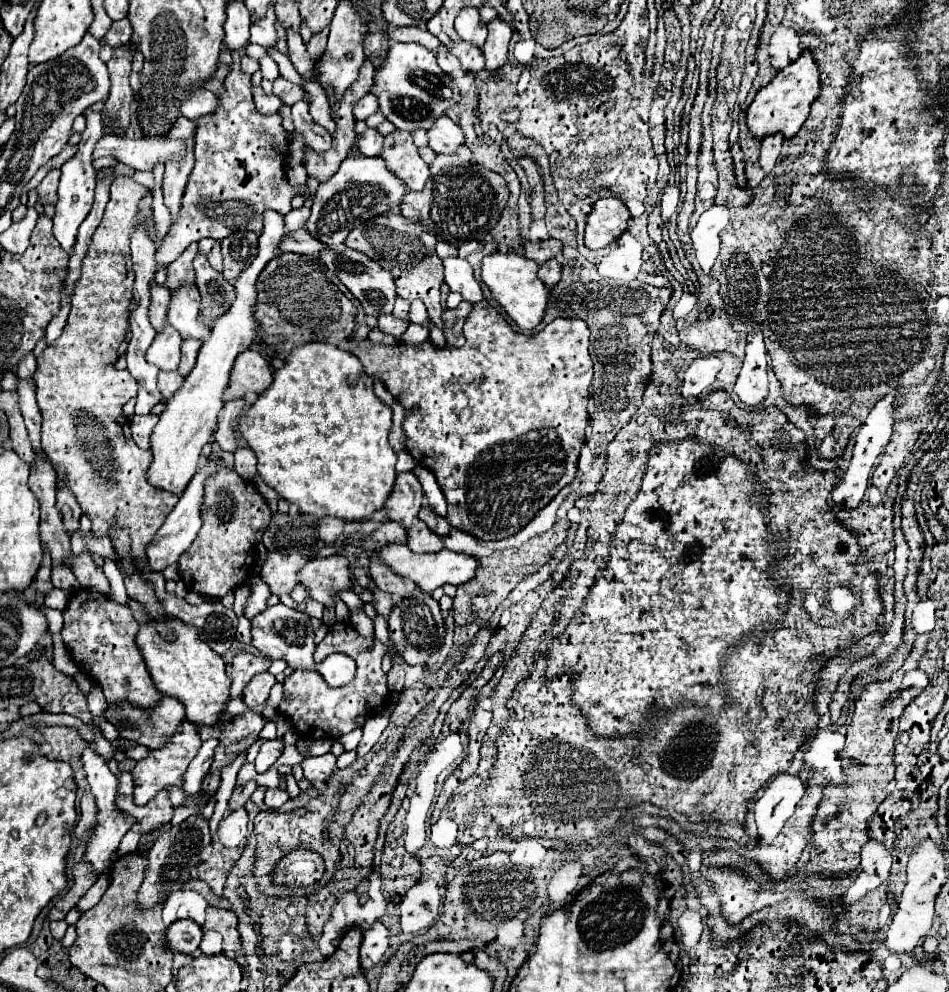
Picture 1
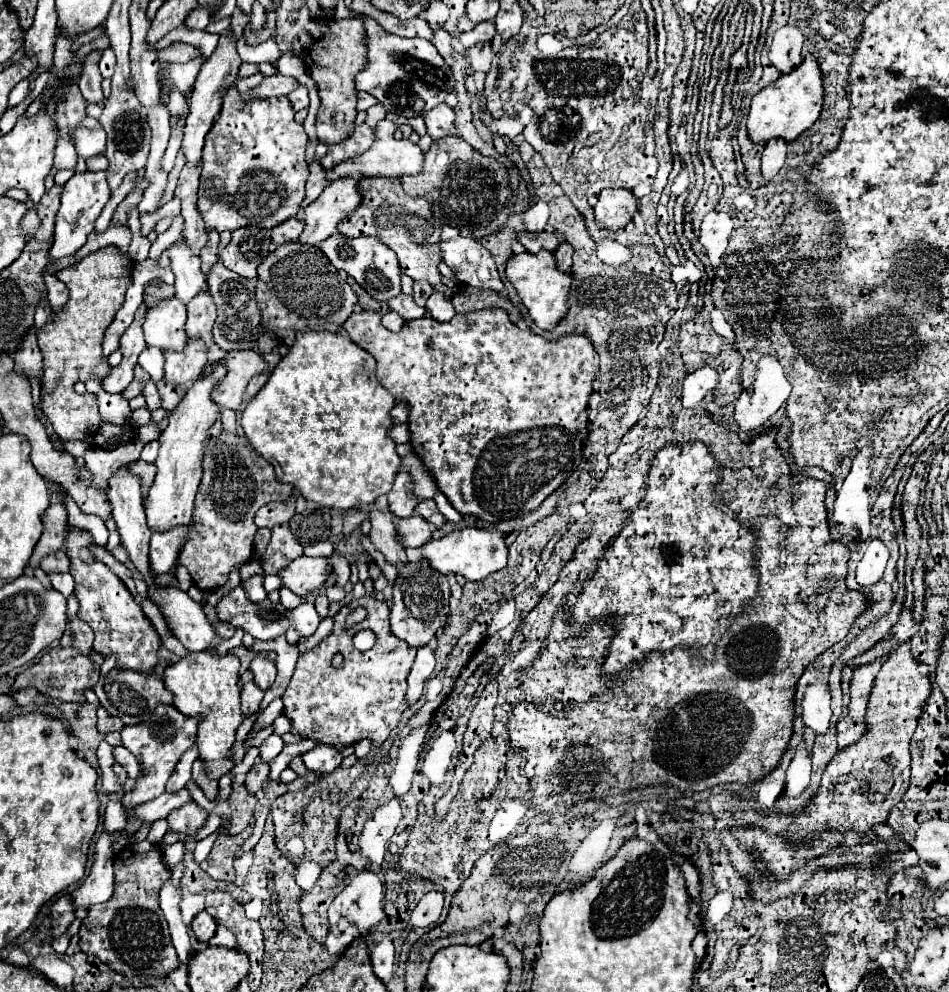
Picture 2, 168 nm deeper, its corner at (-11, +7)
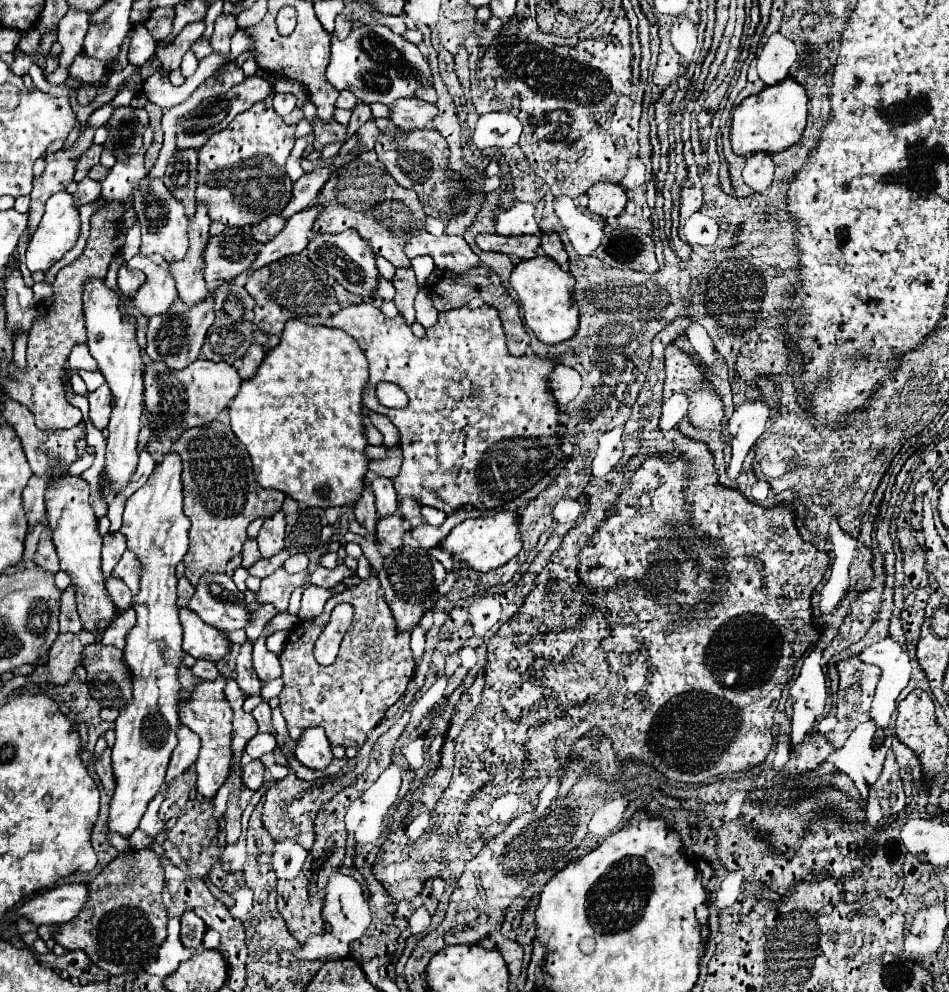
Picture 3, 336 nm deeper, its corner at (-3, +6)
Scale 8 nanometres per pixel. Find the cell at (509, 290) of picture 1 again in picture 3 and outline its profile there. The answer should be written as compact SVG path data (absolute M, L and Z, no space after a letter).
M534 256L532 260L522 260L514 266L510 274L510 286L520 298L526 324L540 342L558 344L572 338L578 328L578 306L572 298L574 276L570 272L564 272L548 256Z

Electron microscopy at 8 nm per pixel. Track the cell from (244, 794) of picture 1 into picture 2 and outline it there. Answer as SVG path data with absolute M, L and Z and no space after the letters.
M256 763L246 775L246 781L244 781L246 789L250 793L258 793L264 787L264 783L268 781L268 771L270 771L268 763Z

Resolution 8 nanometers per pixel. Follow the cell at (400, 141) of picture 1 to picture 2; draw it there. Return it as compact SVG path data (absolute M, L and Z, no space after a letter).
M384 119L374 127L376 133L376 141L372 143L372 149L360 153L360 157L352 157L352 161L342 161L340 165L332 167L330 171L326 171L326 181L332 183L340 177L354 177L358 179L360 175L380 175L380 177L388 177L388 179L400 179L402 175L418 175L422 171L424 165L424 151L412 143L410 139L396 139L394 137L394 123Z

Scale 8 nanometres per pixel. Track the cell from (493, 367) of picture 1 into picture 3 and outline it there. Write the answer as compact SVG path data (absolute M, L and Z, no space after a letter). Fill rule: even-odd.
M356 304L356 306L348 306L348 308L342 308L340 312L336 312L332 316L332 326L334 328L340 328L344 330L346 334L350 334L358 344L360 348L364 350L366 358L368 358L368 366L370 366L370 380L368 380L368 386L366 386L366 392L364 392L364 406L372 412L378 412L378 414L384 414L392 420L392 424L400 430L400 448L402 448L402 454L404 454L404 462L402 462L402 468L400 468L400 474L392 480L394 482L394 488L396 488L396 494L398 498L406 498L406 496L412 496L416 498L420 504L426 504L426 506L432 506L432 508L438 508L446 514L452 514L454 510L460 510L468 504L472 504L476 510L492 510L492 508L498 508L502 506L504 502L510 502L518 496L522 496L526 490L530 490L536 482L540 482L552 468L560 466L560 462L564 460L564 452L560 448L560 408L558 408L558 402L550 390L550 372L558 366L558 358L540 358L536 354L524 354L524 356L512 356L506 348L506 336L504 336L504 330L502 330L502 322L498 318L498 312L496 308L492 306L480 306L476 310L470 310L468 306L462 306L462 308L454 308L454 310L448 310L448 312L440 312L440 318L436 322L436 326L428 328L426 330L426 336L424 338L416 338L410 330L410 326L406 324L404 316L396 316L396 318L386 318L378 308L374 308L372 304ZM378 382L392 382L396 386L400 386L406 394L408 394L408 406L402 408L402 410L394 410L394 408L386 408L378 402L376 398L376 384Z

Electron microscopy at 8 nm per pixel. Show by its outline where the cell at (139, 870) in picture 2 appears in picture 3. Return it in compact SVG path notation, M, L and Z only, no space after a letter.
M150 848L118 854L88 884L88 906L56 934L56 942L66 950L82 950L108 974L136 974L156 960L160 944L166 940L166 908L162 902L164 868Z

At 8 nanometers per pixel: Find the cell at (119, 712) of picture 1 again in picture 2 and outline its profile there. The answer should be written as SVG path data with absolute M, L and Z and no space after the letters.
M112 669L106 677L100 677L100 681L94 687L94 693L100 701L100 705L114 717L120 717L124 725L138 725L148 721L148 715L154 713L154 707L162 703L172 703L172 693L164 687L162 677L152 673L152 677L144 673L136 673L132 669Z

